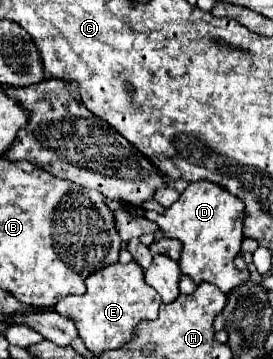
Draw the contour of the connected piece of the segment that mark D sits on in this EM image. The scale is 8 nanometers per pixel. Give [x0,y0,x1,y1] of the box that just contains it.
[144,181,248,293]

